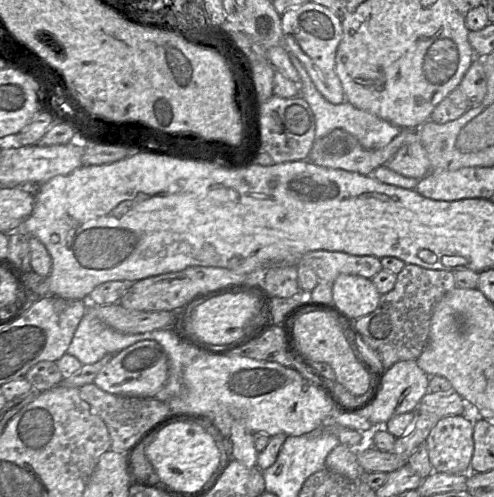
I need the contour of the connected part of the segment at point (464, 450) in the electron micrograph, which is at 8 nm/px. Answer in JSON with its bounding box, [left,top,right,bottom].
[425,415,474,474]

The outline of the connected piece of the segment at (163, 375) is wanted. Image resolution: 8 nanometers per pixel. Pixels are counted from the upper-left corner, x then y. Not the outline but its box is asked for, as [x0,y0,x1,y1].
[94,340,169,398]

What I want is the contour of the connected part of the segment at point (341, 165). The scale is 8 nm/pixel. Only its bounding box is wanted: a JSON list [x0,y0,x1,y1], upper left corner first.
[308,129,417,175]

